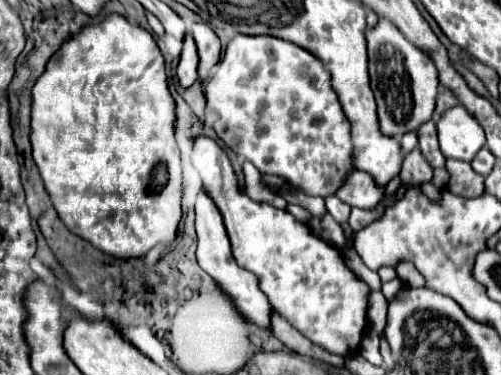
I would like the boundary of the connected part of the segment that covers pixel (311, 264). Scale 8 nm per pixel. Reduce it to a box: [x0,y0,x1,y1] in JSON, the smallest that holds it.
[190,137,370,357]

